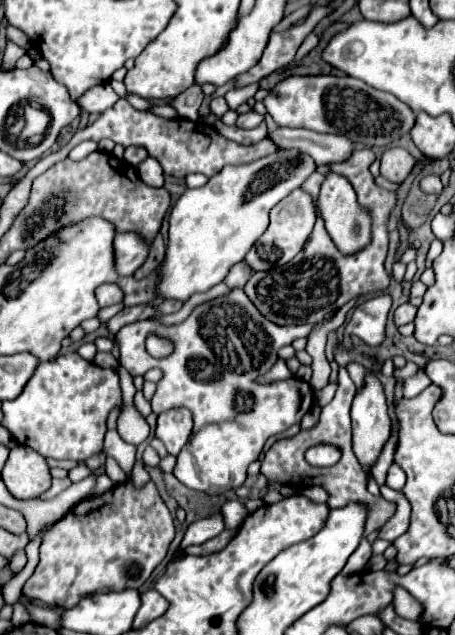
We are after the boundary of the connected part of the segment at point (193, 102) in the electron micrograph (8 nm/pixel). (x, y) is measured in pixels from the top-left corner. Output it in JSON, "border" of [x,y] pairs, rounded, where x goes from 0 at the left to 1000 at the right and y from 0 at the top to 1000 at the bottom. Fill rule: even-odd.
{"border":[[[420,135],[411,139],[411,145],[398,145],[389,154],[376,157],[376,167],[389,173],[393,183],[407,183],[411,189],[433,189],[433,173],[442,167],[446,157],[446,142],[442,135]]]}

